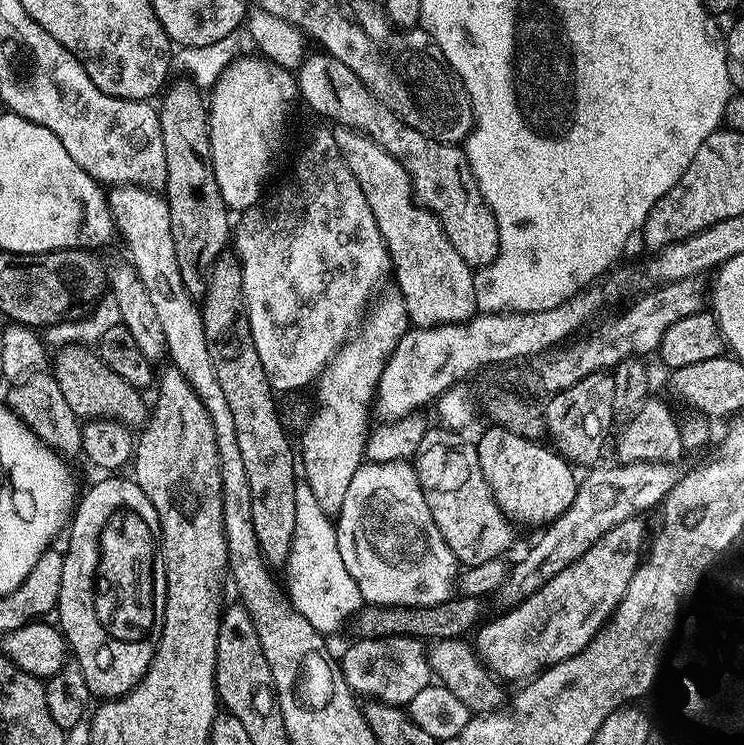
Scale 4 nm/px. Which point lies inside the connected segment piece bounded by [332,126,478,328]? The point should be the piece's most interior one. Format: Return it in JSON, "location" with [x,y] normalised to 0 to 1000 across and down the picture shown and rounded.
{"location":[589,383]}

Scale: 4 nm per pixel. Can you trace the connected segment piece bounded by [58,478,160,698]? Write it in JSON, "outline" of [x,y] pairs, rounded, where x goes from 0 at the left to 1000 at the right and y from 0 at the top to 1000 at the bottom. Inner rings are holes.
{"outline":[[[181,643],[173,644],[134,644],[118,662],[113,666],[113,672],[108,678],[101,678],[99,691],[95,694],[94,706],[97,701],[97,715],[91,719],[91,736],[86,741],[86,758],[83,760],[83,787],[81,788],[81,808],[78,812],[78,823],[81,821],[81,834],[78,842],[86,851],[90,868],[94,875],[102,879],[105,901],[113,909],[116,921],[124,929],[125,936],[129,937],[163,937],[173,929],[173,926],[185,917],[188,911],[196,905],[196,899],[202,894],[202,889],[210,877],[210,866],[214,864],[215,856],[207,856],[207,862],[153,862],[148,859],[140,846],[132,840],[132,835],[126,835],[126,813],[121,811],[124,800],[121,800],[121,787],[124,787],[124,773],[126,773],[126,760],[129,760],[129,725],[124,719],[129,719],[142,698],[142,693],[148,693],[148,687],[161,679],[161,677],[175,677],[177,693],[196,693],[196,701],[202,703],[202,709],[207,714],[202,717],[215,717],[215,697],[212,695],[212,686],[203,678],[192,658],[187,655]]]}

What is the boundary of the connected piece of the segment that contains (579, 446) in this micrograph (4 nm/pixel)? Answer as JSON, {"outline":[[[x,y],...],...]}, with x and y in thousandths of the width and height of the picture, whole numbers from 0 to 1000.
{"outline":[[[804,498],[793,501],[762,525],[741,533],[742,540],[734,552],[735,573],[759,601],[757,605],[765,619],[786,626],[800,624],[805,619],[801,616],[812,607],[817,579],[825,574],[825,529],[825,505],[816,498]]]}

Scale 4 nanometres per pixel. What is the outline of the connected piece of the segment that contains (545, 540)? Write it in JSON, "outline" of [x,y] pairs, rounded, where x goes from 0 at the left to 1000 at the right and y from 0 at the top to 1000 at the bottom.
{"outline":[[[891,619],[868,621],[825,623],[825,626],[794,627],[786,640],[776,648],[772,674],[757,690],[735,705],[734,714],[711,738],[700,757],[688,762],[688,773],[710,787],[711,793],[722,792],[739,776],[755,766],[770,753],[793,741],[796,733],[812,715],[849,693],[880,679],[886,681],[894,666],[905,658],[909,639]]]}

